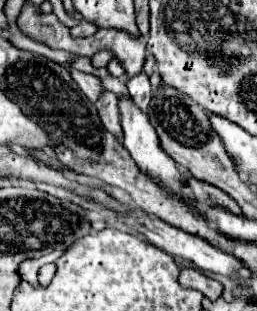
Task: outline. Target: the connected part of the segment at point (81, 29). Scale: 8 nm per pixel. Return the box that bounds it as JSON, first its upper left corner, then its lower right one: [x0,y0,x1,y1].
[70,19,98,37]

